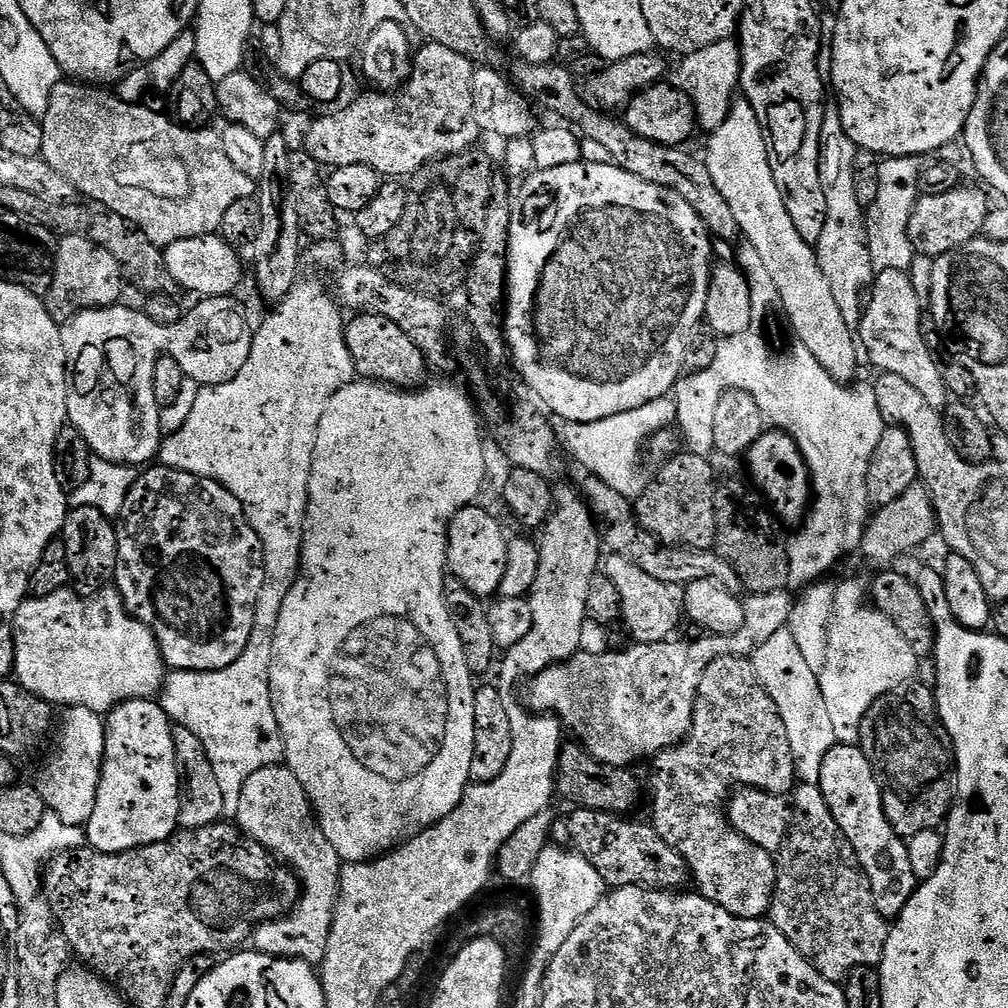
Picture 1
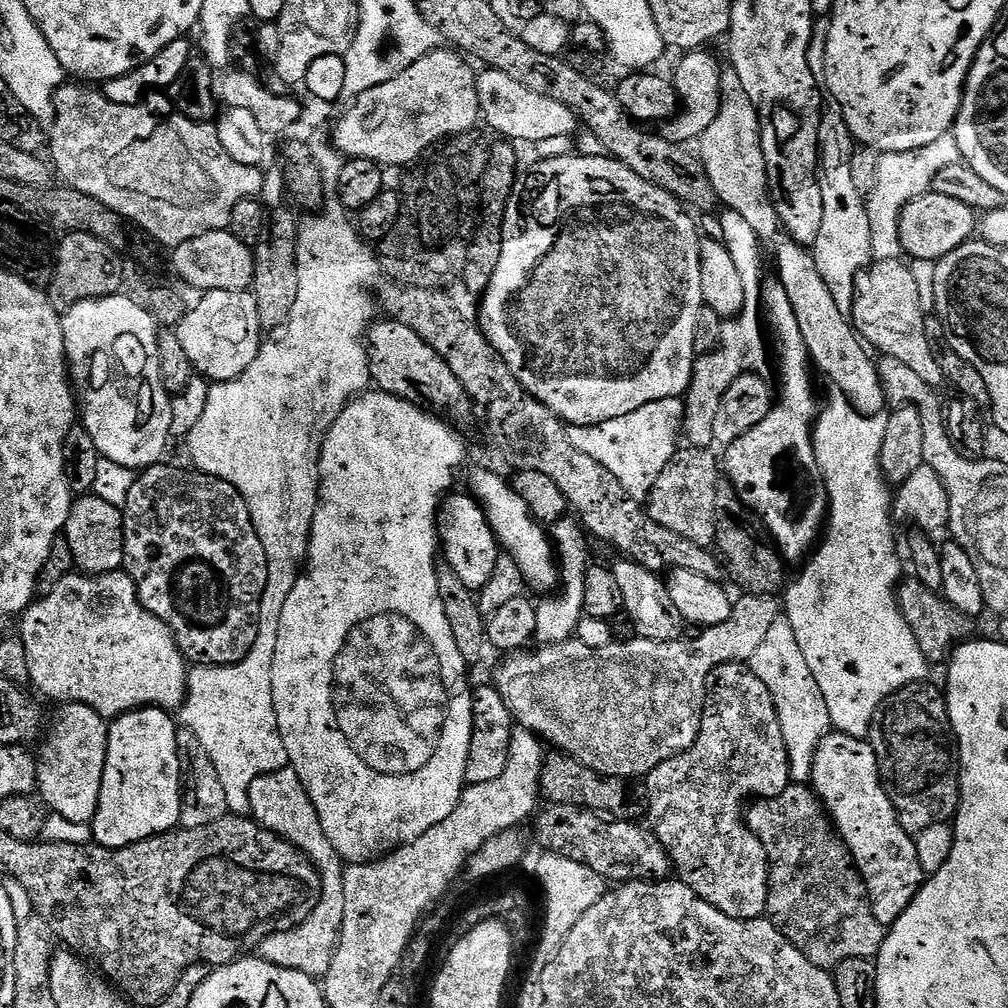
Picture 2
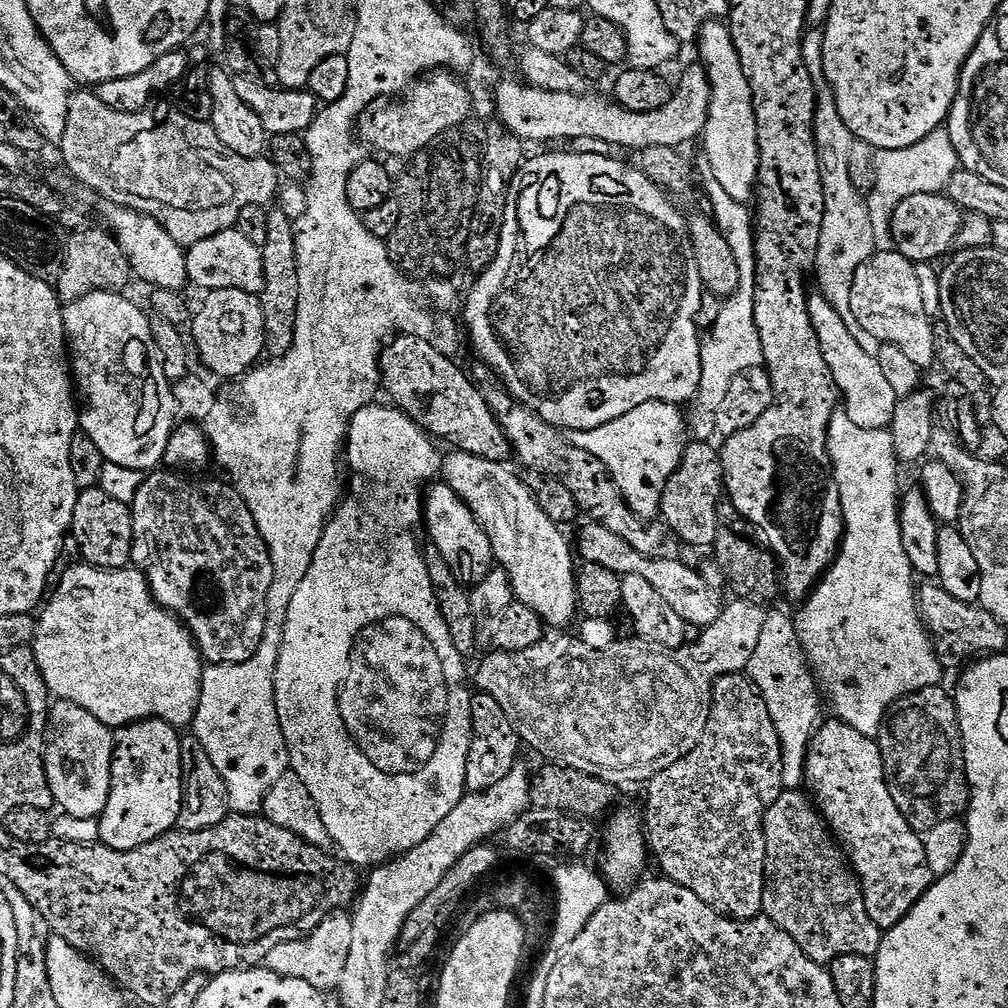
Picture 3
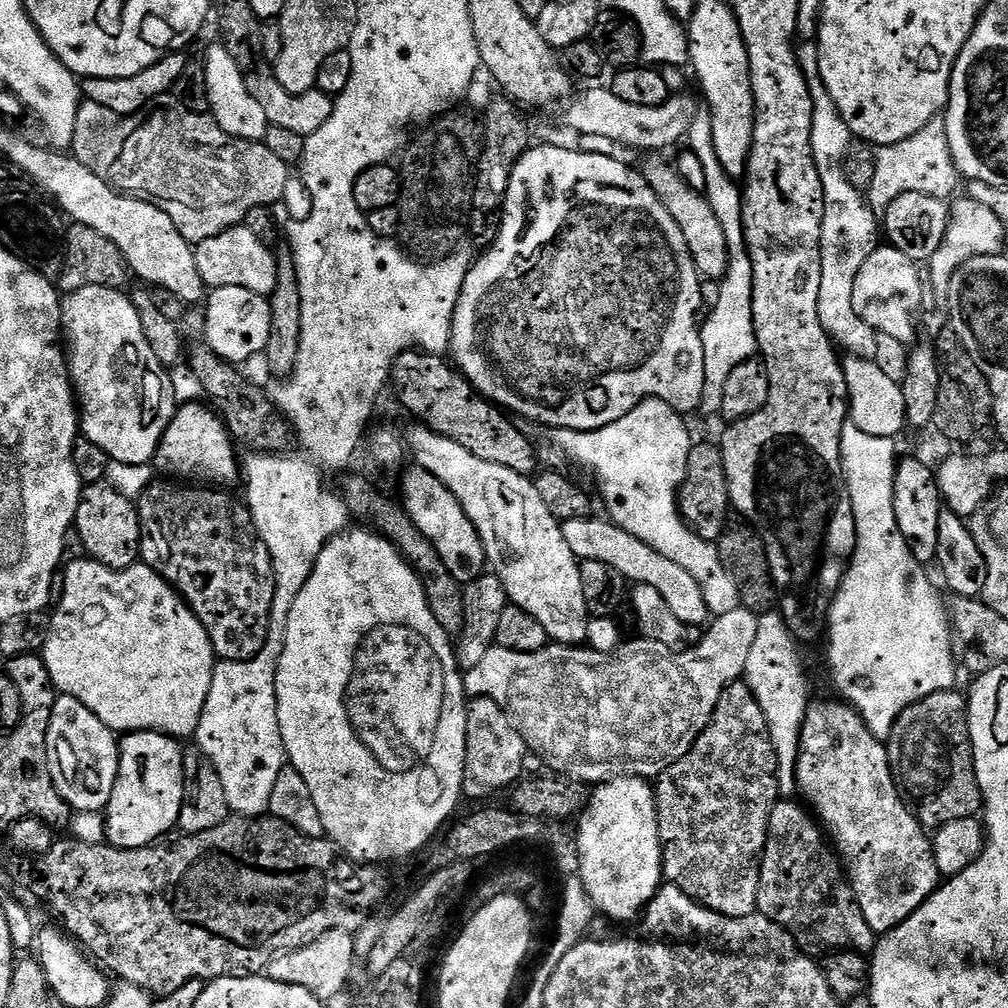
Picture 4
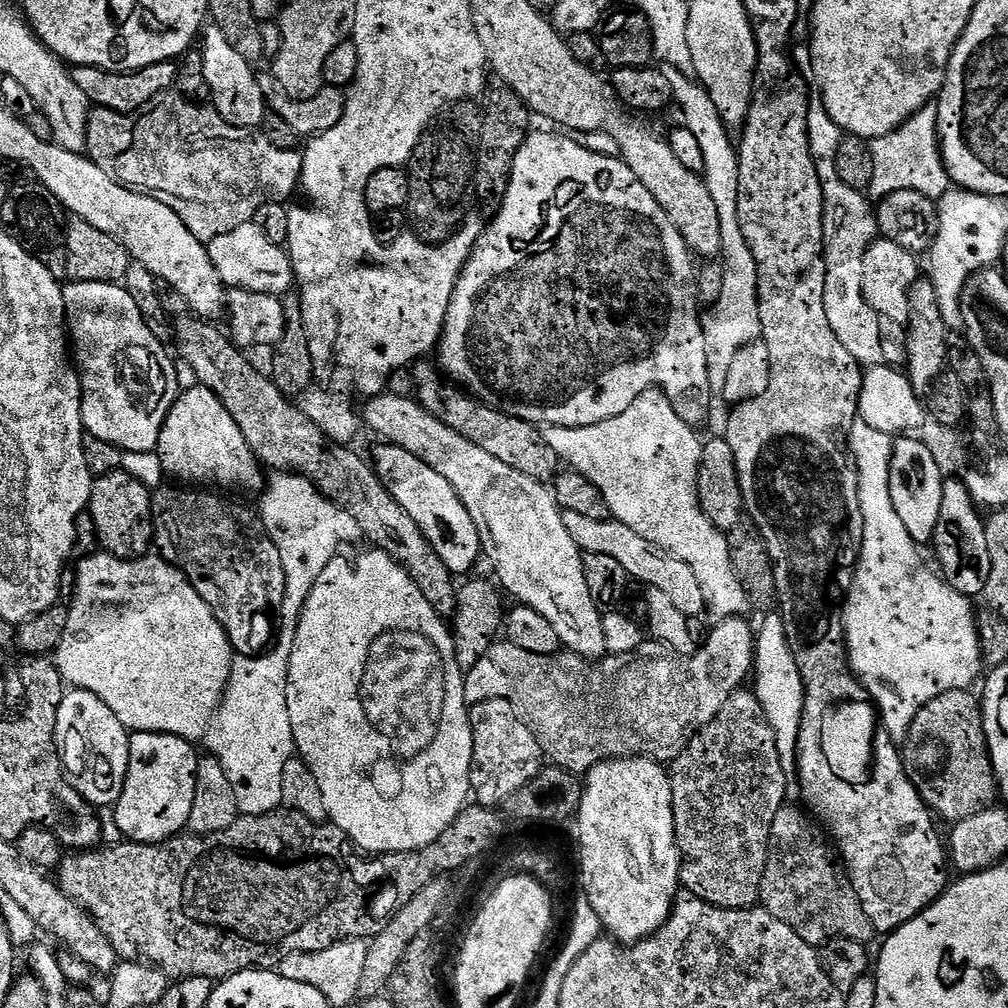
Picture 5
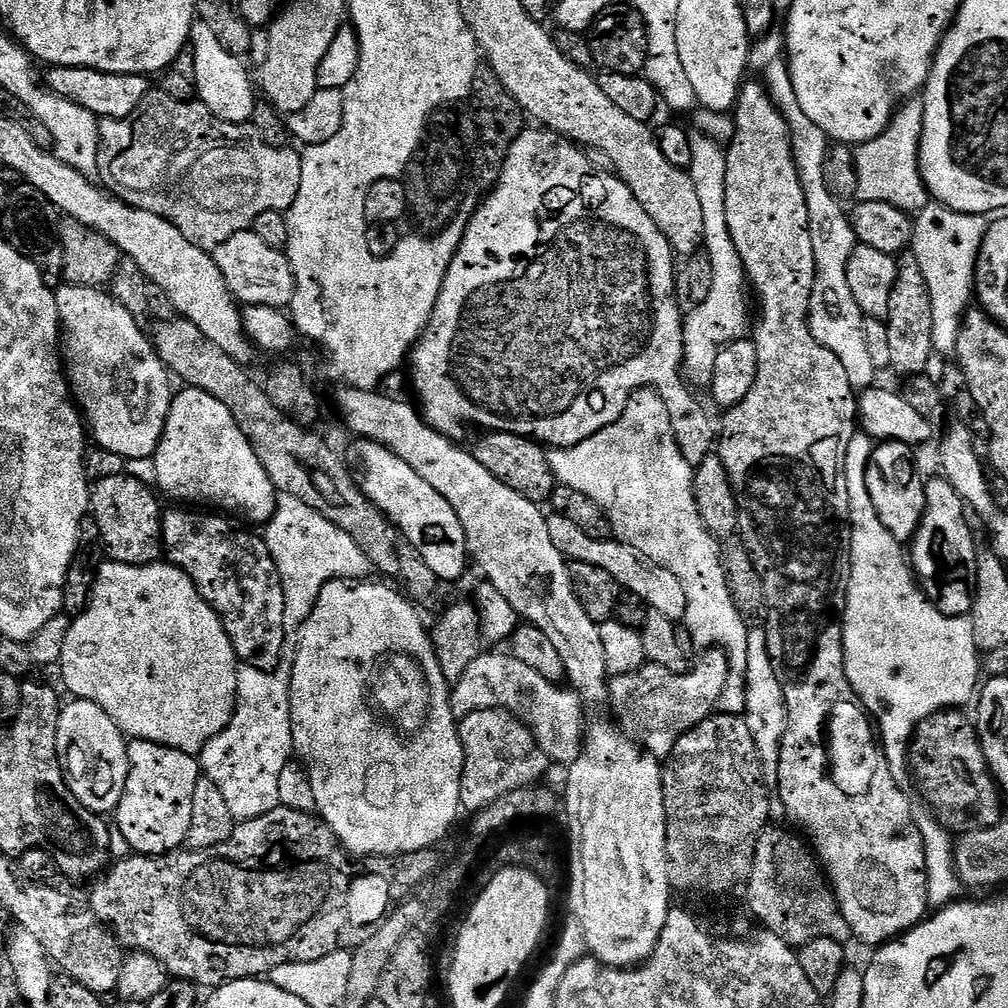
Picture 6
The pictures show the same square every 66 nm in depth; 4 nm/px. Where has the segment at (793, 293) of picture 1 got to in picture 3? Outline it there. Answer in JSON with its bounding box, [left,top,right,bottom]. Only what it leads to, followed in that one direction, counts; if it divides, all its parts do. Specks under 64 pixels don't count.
[698,20,898,430]

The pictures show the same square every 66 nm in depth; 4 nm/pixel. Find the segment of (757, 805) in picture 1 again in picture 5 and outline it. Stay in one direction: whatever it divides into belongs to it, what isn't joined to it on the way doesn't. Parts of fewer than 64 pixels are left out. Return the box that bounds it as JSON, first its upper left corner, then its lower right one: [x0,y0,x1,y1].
[759,806,873,946]

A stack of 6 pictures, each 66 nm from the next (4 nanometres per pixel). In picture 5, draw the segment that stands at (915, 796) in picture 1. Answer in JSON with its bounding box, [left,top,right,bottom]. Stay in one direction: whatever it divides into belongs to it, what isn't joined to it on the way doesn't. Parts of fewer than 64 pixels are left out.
[898,696,998,822]

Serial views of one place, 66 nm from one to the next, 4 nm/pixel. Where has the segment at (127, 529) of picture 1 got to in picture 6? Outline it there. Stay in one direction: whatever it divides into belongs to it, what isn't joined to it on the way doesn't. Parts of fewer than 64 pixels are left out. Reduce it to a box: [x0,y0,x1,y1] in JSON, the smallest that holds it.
[162,506,284,666]

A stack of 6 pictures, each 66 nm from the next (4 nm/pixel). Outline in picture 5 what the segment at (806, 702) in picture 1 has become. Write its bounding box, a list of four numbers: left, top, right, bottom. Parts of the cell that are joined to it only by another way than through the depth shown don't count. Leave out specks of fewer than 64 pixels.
[754,614,804,786]

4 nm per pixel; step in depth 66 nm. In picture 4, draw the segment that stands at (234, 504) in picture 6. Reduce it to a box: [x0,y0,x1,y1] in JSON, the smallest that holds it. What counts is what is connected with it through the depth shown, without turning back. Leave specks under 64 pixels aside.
[154,403,242,486]

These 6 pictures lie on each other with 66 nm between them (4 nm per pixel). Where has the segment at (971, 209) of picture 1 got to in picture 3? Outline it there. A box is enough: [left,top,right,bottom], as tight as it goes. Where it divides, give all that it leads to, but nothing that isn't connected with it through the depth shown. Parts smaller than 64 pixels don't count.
[893,192,965,265]

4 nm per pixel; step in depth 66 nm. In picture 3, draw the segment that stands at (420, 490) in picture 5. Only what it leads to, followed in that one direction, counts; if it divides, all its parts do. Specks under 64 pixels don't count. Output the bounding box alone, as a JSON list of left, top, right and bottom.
[423,482,494,586]

